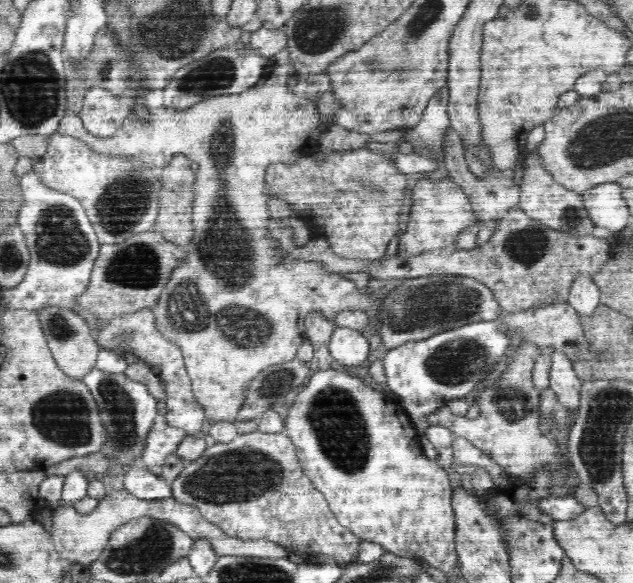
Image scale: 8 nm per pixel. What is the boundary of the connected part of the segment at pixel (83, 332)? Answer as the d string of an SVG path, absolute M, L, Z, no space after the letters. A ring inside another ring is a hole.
M44 306L37 311L37 314L47 339L47 345L54 359L57 360L58 367L62 368L67 376L82 380L95 367L97 355L101 350L94 336L90 334L88 322L77 311L61 306Z

